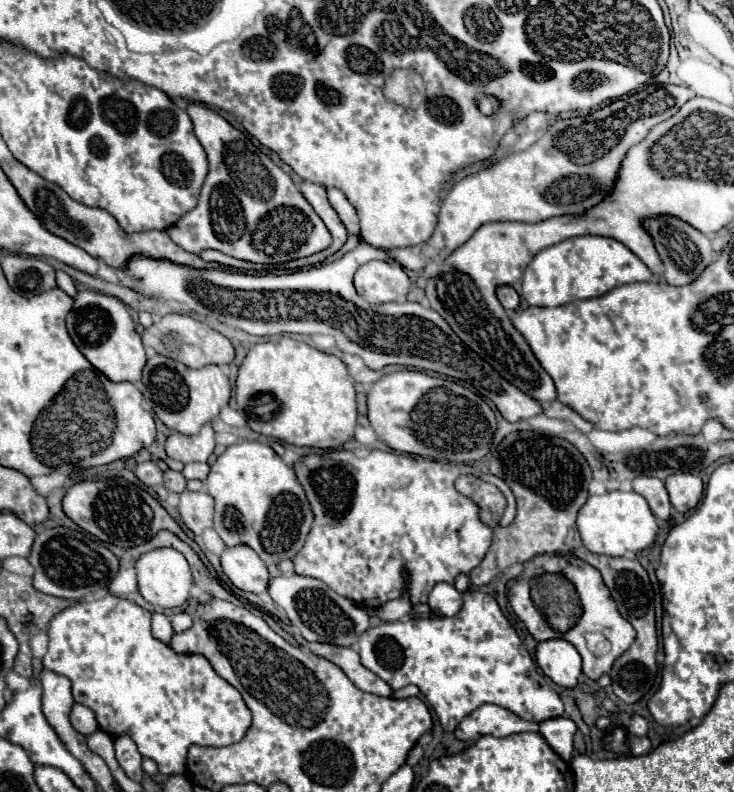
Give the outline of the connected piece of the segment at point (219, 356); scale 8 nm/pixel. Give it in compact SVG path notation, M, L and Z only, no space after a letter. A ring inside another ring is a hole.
M185 314L163 316L157 324L145 328L141 340L145 346L151 346L157 354L173 358L189 368L203 368L207 364L229 364L235 358L235 350L223 334Z

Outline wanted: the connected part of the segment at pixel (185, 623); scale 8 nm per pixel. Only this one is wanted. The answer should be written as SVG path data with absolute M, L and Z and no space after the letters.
M181 612L181 614L175 614L175 616L171 618L171 624L173 624L173 630L175 630L175 632L185 632L185 630L191 628L193 620L191 620L189 614Z

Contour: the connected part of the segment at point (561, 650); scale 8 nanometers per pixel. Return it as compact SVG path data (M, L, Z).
M547 640L537 646L537 664L545 676L563 688L575 688L581 676L581 656L567 640Z

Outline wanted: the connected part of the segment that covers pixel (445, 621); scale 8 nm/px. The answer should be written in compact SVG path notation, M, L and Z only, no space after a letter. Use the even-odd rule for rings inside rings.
M469 588L463 594L463 608L451 618L405 618L397 622L381 622L377 626L367 628L357 638L361 664L383 678L393 690L399 690L407 684L419 686L427 702L439 716L441 726L447 732L453 732L461 718L479 708L481 704L497 704L501 708L511 710L523 720L543 722L549 718L561 716L564 704L560 695L547 684L545 676L537 670L537 664L523 648L521 638L507 622L503 612L497 606L497 600L485 592Z

